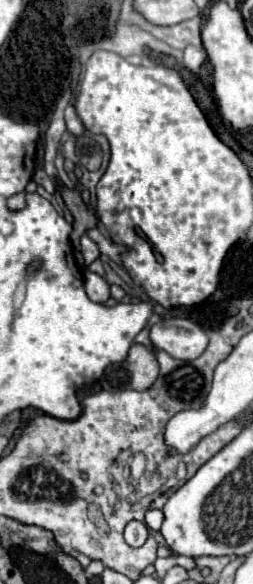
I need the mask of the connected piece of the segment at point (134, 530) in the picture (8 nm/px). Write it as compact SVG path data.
M130 522L126 528L124 528L124 538L130 546L142 546L148 538L148 528L146 524L142 522Z

